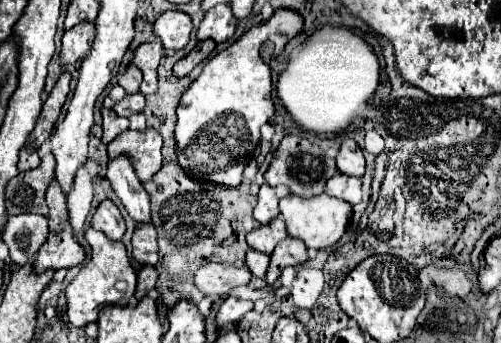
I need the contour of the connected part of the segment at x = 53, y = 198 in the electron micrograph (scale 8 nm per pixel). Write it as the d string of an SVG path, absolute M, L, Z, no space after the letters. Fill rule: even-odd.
M55 179L47 189L45 199L49 205L49 237L33 259L35 273L43 273L47 269L71 269L85 259L85 251L71 235L65 195Z

